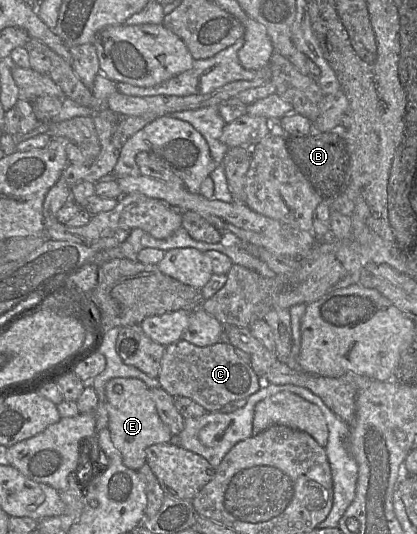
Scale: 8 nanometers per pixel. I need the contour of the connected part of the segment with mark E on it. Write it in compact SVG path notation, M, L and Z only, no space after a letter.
M113 378L106 384L105 394L111 440L121 453L124 465L138 471L146 463L146 449L154 444L170 443L172 433L160 419L151 395L151 389L143 381L137 378Z

